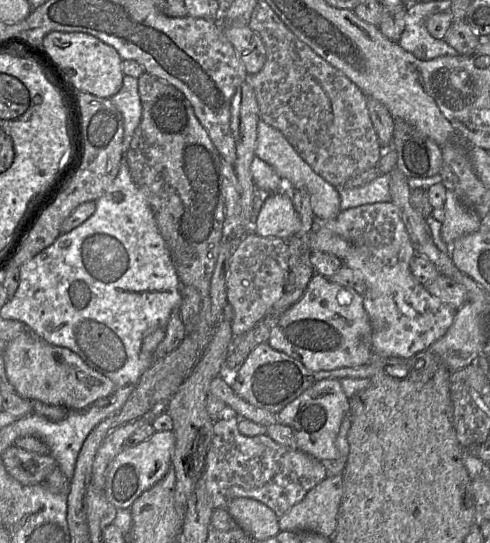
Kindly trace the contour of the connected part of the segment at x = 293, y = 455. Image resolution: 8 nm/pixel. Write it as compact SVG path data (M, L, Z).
M237 417L215 422L201 475L215 509L226 509L233 499L246 497L265 504L278 518L327 476L326 464L298 449L277 443L267 433L243 435L239 431Z

